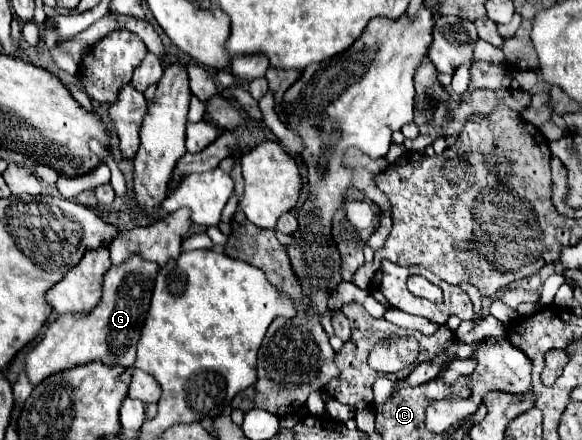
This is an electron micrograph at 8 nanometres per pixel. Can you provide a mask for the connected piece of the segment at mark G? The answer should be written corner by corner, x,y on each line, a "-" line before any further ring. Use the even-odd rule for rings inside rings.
135,254
125,264
109,268
103,282
103,298
87,316
65,314
49,322
45,336
27,354
25,372
31,384
37,386
57,370
73,368
77,364
87,364
93,360
101,360
107,366
121,364
125,368
131,368
135,362
135,346
141,336
145,312
149,310
157,270
157,264

